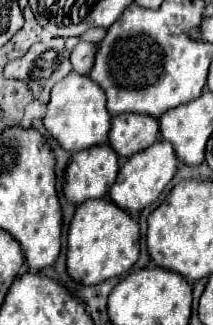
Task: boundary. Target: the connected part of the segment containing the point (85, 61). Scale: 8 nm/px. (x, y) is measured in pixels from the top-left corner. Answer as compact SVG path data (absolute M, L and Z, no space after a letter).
M79 41L75 45L75 49L71 51L71 65L73 71L77 73L89 73L93 63L95 63L95 55L97 55L97 43L89 43L89 41Z

